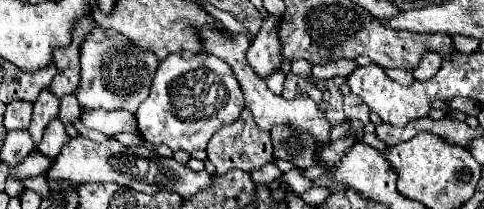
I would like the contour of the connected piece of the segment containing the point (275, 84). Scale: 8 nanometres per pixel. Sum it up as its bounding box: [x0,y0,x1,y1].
[267,69,285,93]

